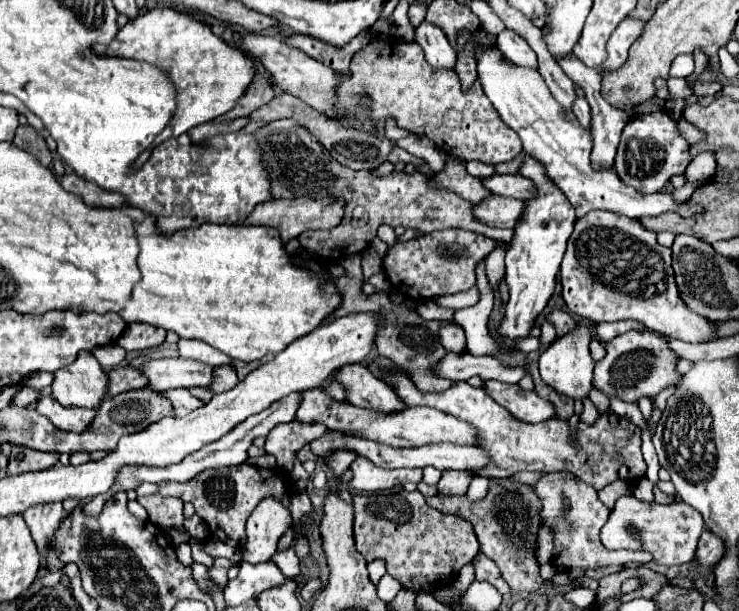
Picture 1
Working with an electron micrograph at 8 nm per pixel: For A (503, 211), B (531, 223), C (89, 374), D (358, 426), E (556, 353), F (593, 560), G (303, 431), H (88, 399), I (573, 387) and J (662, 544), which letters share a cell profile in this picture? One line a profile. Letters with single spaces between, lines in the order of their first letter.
A
B
C H
D
E I
F
G
J

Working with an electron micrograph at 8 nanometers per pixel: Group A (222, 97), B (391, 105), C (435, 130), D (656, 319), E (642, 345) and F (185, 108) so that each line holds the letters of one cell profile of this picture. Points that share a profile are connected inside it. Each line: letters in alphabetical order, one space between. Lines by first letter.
A F
B C
D
E

